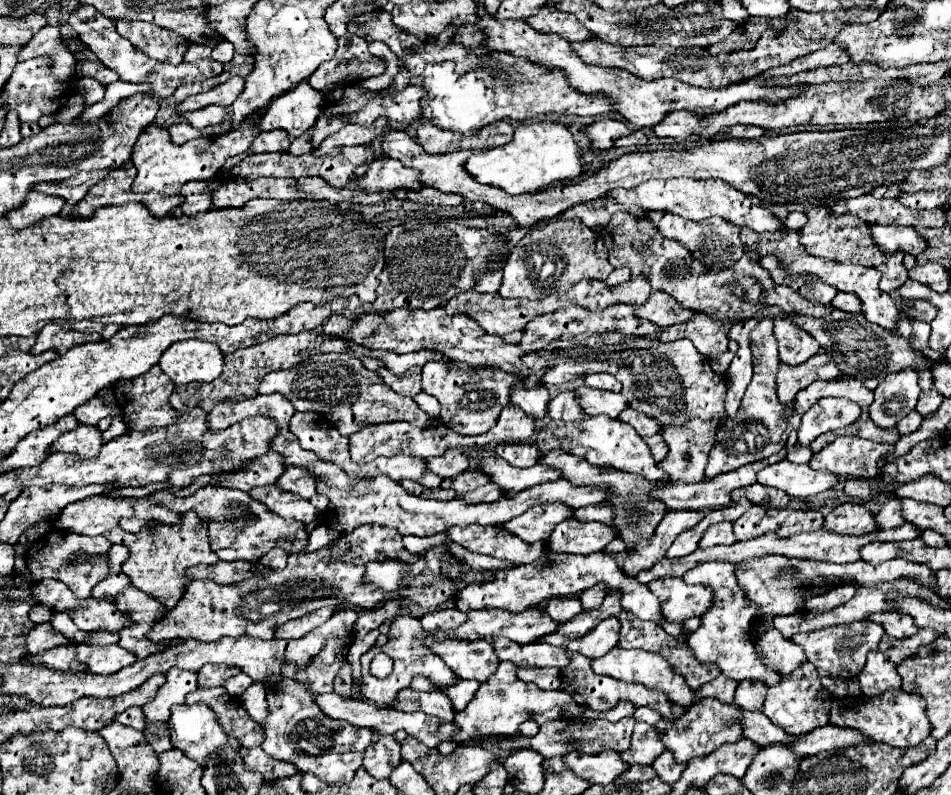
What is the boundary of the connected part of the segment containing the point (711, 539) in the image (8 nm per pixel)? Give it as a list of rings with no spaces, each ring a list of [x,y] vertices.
[[[724,521],[724,523],[716,523],[712,525],[702,541],[700,541],[700,547],[714,547],[714,545],[732,545],[736,543],[736,537],[732,533],[732,523],[730,521]]]

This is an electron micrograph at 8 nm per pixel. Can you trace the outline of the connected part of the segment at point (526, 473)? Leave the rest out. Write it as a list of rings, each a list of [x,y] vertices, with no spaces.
[[[496,455],[494,457],[482,457],[478,461],[476,471],[488,475],[488,479],[492,483],[496,483],[506,497],[512,497],[512,495],[516,495],[516,493],[520,493],[532,485],[538,485],[538,483],[556,481],[560,477],[560,473],[552,467],[536,463],[534,467],[520,469],[520,467],[512,467],[508,461],[500,459]]]

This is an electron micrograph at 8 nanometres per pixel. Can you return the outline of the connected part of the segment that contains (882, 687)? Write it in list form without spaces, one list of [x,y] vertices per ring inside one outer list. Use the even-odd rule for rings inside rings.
[[[872,651],[872,655],[868,655],[868,663],[864,665],[864,671],[858,675],[858,679],[862,693],[866,697],[882,695],[886,691],[896,691],[902,685],[896,667],[888,663],[886,655],[880,655],[880,651]]]

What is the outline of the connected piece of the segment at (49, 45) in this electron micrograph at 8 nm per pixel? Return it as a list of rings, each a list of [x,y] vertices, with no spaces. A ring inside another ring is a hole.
[[[60,2],[48,6],[45,10],[48,25],[42,27],[32,37],[32,41],[24,45],[24,49],[20,51],[20,61],[26,61],[30,57],[48,55],[52,59],[62,59],[62,63],[66,63],[66,65],[72,61],[72,67],[74,67],[76,59],[74,59],[74,55],[70,53],[70,49],[64,45],[64,41],[60,37],[60,25],[58,25],[60,11]]]

